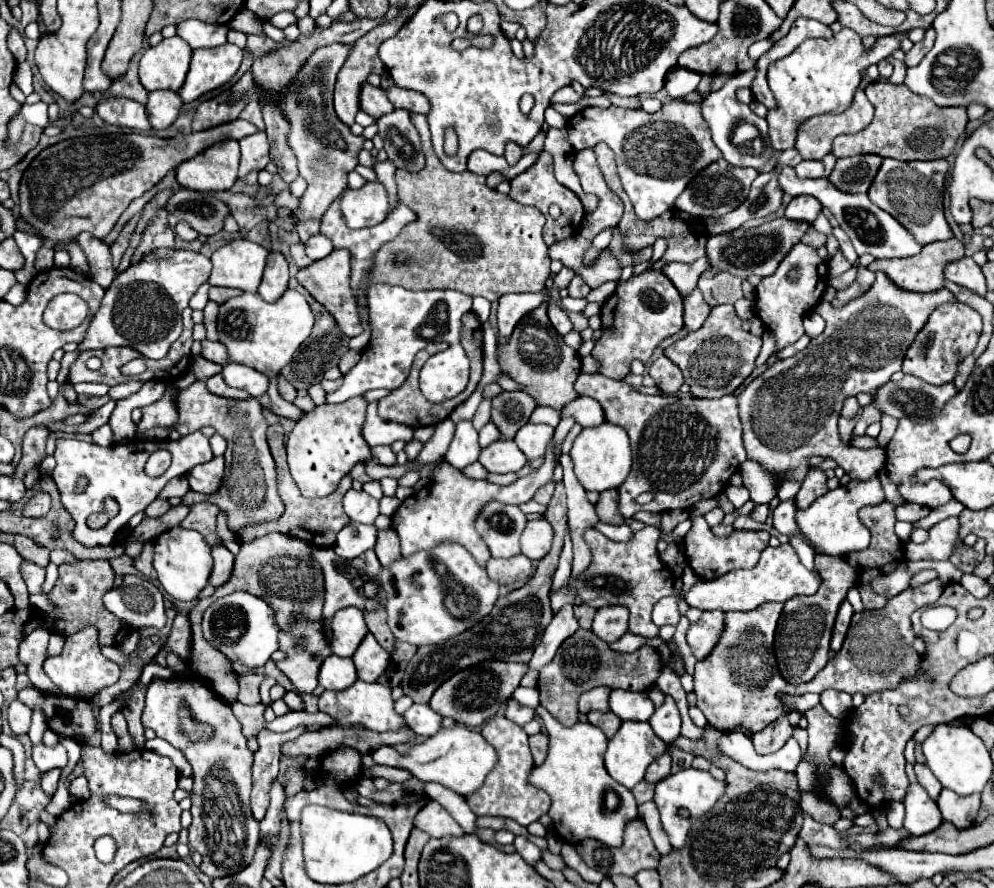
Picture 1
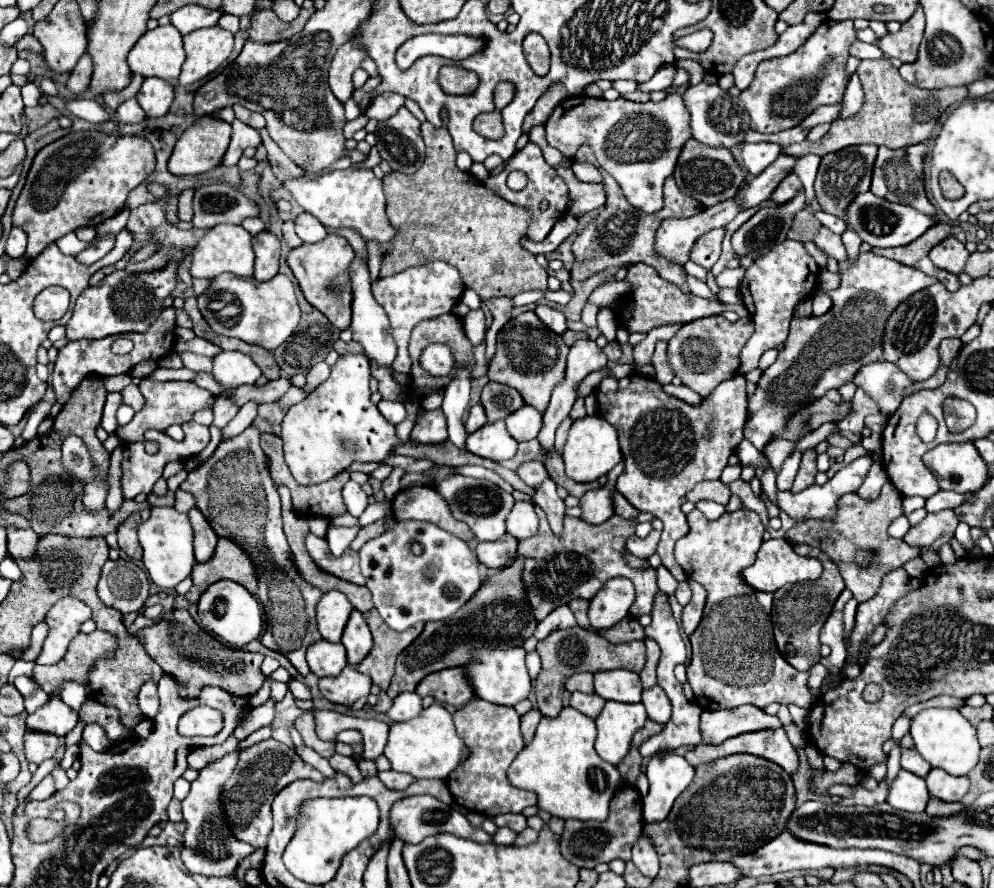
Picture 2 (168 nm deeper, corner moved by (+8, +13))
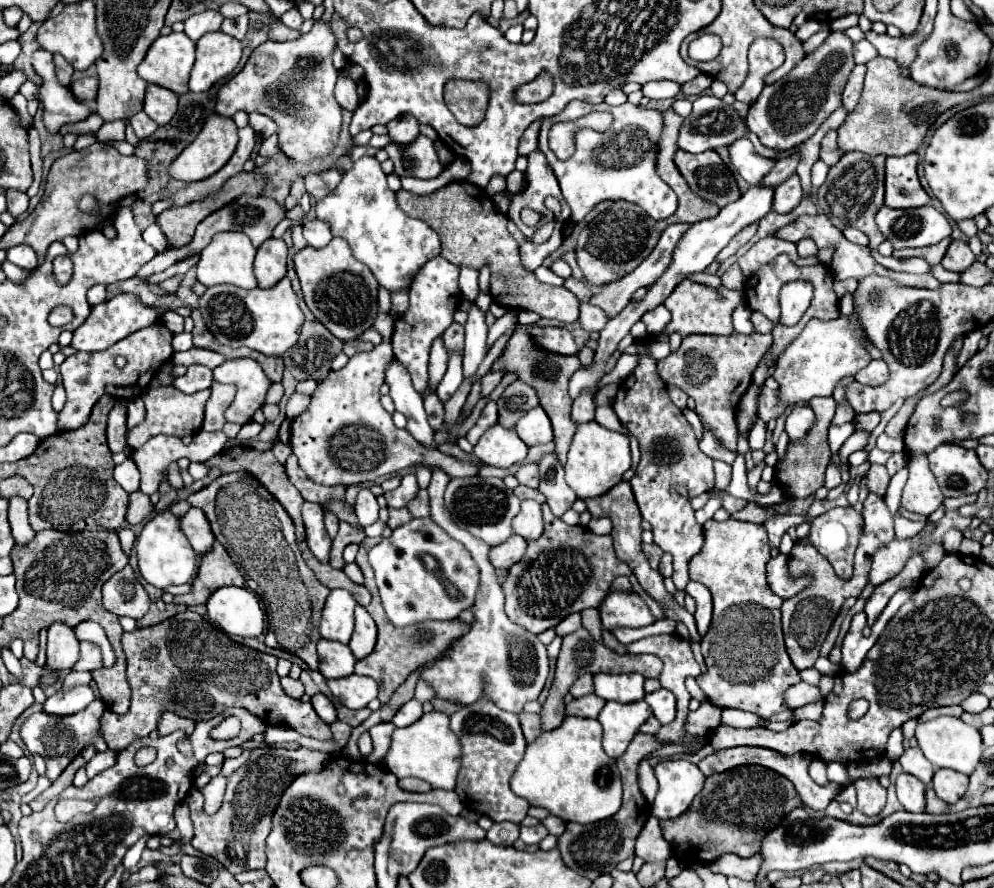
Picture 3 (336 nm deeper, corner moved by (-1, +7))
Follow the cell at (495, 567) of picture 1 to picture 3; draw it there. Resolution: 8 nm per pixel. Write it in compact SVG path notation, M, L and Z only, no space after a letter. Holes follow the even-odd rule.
M513 534L507 542L503 542L501 546L493 546L489 550L489 560L495 568L503 568L503 570L509 570L515 562L519 562L525 554L525 548L527 548L527 542Z

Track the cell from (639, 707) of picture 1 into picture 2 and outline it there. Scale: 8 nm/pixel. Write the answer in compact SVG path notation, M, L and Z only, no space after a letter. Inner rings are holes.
M606 670L594 674L594 690L604 700L616 702L640 702L642 682L636 672L630 670Z

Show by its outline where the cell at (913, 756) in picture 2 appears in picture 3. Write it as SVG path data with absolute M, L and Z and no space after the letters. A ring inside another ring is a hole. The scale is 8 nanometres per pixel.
M909 748L903 752L903 756L899 758L903 772L919 778L921 782L925 782L927 786L931 784L931 778L935 774L935 766L923 756L923 752L919 748Z

